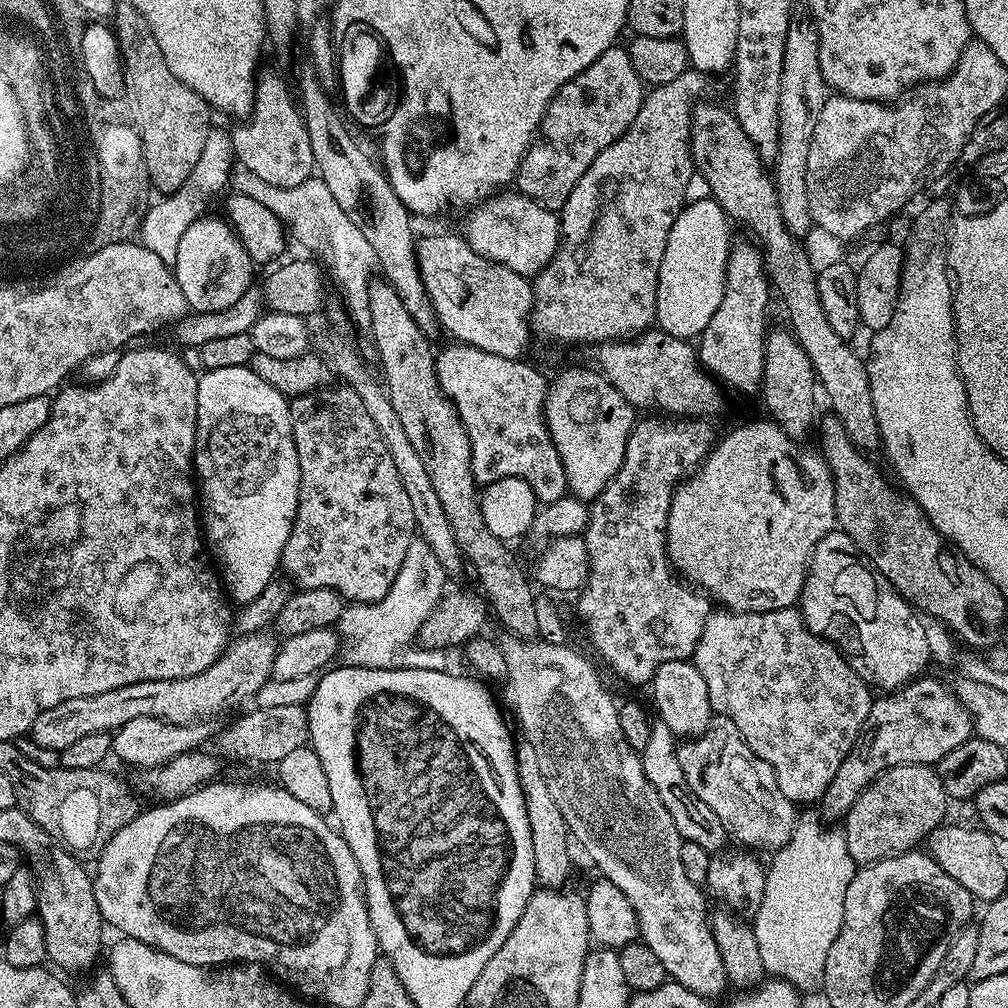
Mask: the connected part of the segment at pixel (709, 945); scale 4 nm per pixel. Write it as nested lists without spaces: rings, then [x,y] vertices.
[[[501,631],[499,635],[498,647],[506,658],[506,685],[508,684],[508,696],[512,699],[512,708],[516,711],[517,718],[520,719],[520,728],[524,731],[523,739],[528,740],[530,746],[534,746],[534,751],[538,754],[538,766],[542,770],[542,778],[546,778],[546,786],[550,789],[550,795],[554,797],[558,810],[562,810],[562,814],[566,818],[571,839],[575,843],[577,840],[584,847],[585,854],[596,863],[596,868],[600,871],[597,873],[603,879],[614,882],[614,886],[618,886],[618,890],[622,890],[622,894],[626,894],[626,898],[630,898],[630,906],[634,906],[640,927],[639,939],[648,944],[650,950],[654,950],[654,954],[662,961],[662,966],[667,970],[669,977],[675,983],[686,986],[686,990],[699,996],[717,998],[716,996],[722,995],[724,988],[729,987],[729,982],[726,978],[726,970],[722,966],[722,954],[718,954],[718,946],[714,943],[709,909],[704,909],[705,893],[702,891],[701,885],[690,882],[690,878],[686,878],[680,857],[681,838],[678,834],[678,826],[674,826],[674,818],[670,818],[666,806],[662,806],[662,798],[658,798],[658,792],[654,790],[654,786],[650,786],[650,782],[646,778],[646,770],[642,770],[641,753],[632,748],[630,742],[626,742],[626,738],[622,734],[617,701],[612,701],[611,694],[604,689],[604,684],[600,681],[595,666],[582,653],[567,648],[562,644],[563,642],[549,642],[544,638],[519,640],[514,634],[505,631]]]

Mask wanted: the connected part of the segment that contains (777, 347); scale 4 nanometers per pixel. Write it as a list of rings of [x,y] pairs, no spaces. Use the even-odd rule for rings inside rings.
[[[773,327],[764,340],[764,374],[760,395],[772,422],[792,440],[803,441],[816,416],[818,382],[812,363],[789,329]]]

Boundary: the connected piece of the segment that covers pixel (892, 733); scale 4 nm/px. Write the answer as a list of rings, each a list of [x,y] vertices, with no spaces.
[[[917,678],[903,688],[873,699],[856,744],[846,754],[842,766],[838,766],[834,782],[826,786],[822,807],[829,821],[843,821],[862,790],[873,784],[880,773],[907,764],[939,765],[950,750],[958,750],[962,742],[973,739],[972,715],[962,706],[955,691],[940,680],[928,679]]]

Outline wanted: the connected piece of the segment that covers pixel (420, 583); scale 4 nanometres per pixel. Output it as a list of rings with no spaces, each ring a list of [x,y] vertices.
[[[417,538],[410,542],[406,558],[394,586],[388,593],[373,604],[349,603],[340,616],[338,632],[345,641],[352,640],[352,645],[345,647],[342,660],[345,665],[354,668],[413,668],[414,670],[445,671],[445,653],[438,648],[404,648],[420,634],[422,622],[436,606],[445,591],[446,573],[442,562],[434,554],[424,539]]]

